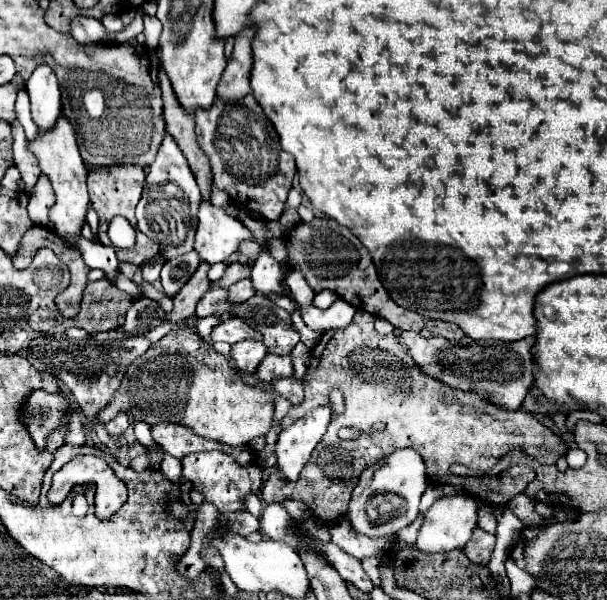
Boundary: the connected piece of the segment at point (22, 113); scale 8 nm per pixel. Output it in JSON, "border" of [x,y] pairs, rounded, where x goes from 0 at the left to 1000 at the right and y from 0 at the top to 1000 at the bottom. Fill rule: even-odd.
{"border":[[[40,148],[30,152],[30,165],[26,165],[26,198],[36,205],[46,235],[53,235],[63,225],[63,215],[59,215],[59,208],[53,202],[53,192],[49,192],[49,165],[46,165],[46,155]]]}

